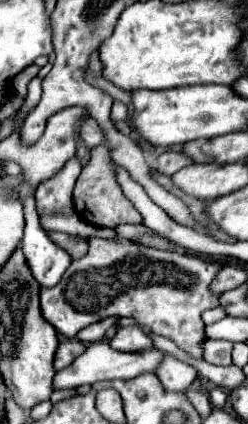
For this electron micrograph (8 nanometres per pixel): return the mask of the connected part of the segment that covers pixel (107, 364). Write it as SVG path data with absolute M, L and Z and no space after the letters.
M98 341L98 343L90 343L86 347L86 351L74 359L74 363L70 367L66 367L66 371L56 371L54 375L54 391L58 389L76 389L80 385L92 385L96 381L110 381L110 379L134 379L140 373L154 373L158 361L162 359L160 351L144 351L144 353L120 353L114 351L108 341Z

